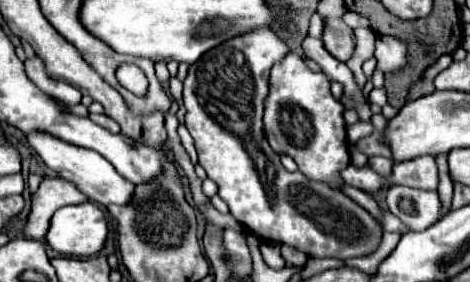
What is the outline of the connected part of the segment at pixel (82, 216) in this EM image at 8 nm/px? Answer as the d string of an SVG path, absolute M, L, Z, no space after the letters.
M84 202L84 204L66 206L66 208L56 210L56 214L52 216L52 222L50 222L50 230L46 234L46 242L58 254L92 256L104 248L106 236L108 236L108 222L106 222L104 212L96 204Z

